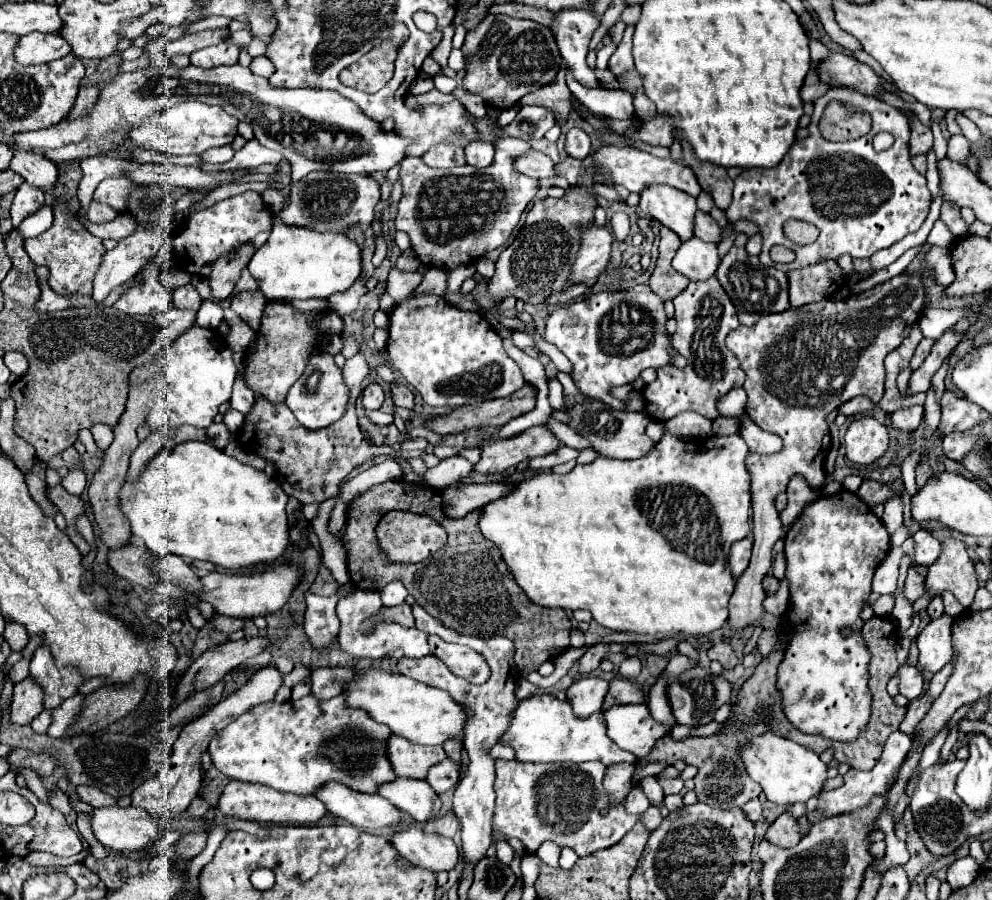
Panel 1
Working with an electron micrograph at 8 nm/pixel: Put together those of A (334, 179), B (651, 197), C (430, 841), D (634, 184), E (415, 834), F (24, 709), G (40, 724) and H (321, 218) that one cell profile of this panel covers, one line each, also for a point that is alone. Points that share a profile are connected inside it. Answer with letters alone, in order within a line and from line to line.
A H
B
C E
D
F
G

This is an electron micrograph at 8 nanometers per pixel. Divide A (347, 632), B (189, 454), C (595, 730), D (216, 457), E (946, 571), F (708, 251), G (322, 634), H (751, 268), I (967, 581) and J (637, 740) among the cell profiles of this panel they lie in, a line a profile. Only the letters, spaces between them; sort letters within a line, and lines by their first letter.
A
B D
C
E I
F
G
H
J

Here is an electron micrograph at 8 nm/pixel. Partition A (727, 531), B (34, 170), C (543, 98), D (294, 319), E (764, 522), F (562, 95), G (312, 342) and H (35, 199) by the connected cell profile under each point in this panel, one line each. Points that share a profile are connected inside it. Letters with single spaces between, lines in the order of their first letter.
A
B
C F
D G
E
H

